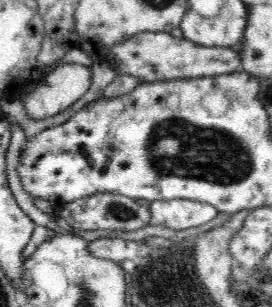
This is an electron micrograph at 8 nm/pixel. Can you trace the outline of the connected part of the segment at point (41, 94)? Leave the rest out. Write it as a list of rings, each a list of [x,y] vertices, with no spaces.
[[[62,63],[44,75],[31,95],[21,98],[28,117],[54,117],[79,101],[91,87],[92,72],[80,63]]]

